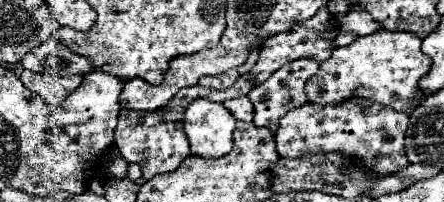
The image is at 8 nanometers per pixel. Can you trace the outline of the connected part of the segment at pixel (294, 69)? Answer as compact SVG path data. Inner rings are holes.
M308 58L306 60L298 60L298 62L288 62L286 66L282 66L282 70L278 70L274 76L270 76L266 82L262 82L262 86L256 86L248 94L248 98L254 104L254 124L256 126L264 126L270 132L276 132L276 128L280 124L280 118L286 112L290 112L292 108L302 106L302 104L308 102L304 86L306 86L306 80L318 72L318 66L320 66L318 62L310 62Z

